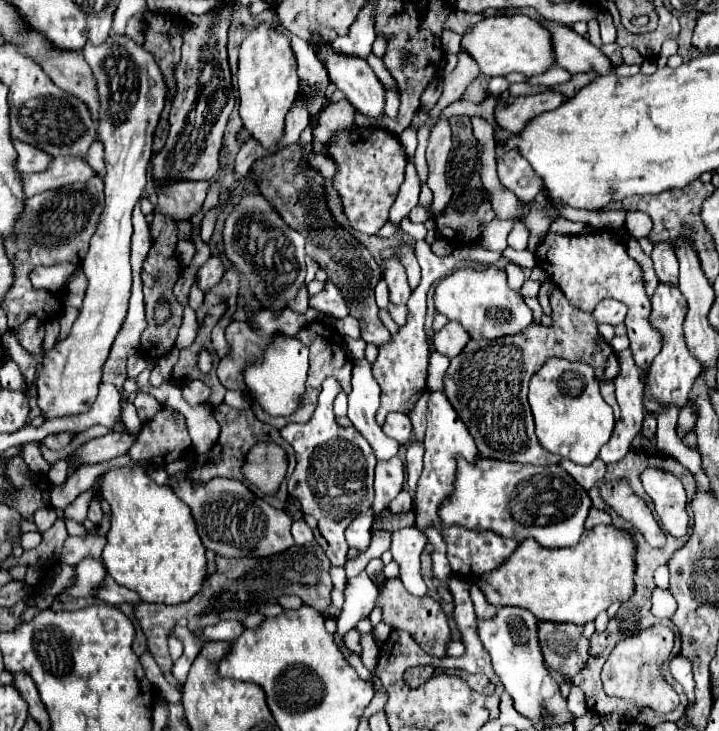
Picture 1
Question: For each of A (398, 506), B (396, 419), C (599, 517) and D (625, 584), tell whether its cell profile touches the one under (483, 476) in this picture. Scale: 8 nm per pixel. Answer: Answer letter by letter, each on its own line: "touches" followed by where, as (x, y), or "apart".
A: apart
B: apart
C: touches (587, 516)
D: touches (551, 547)

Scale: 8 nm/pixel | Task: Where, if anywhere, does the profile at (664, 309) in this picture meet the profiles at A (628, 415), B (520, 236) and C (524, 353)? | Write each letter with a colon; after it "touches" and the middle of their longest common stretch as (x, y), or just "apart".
A: touches (644, 398)
B: apart
C: apart

